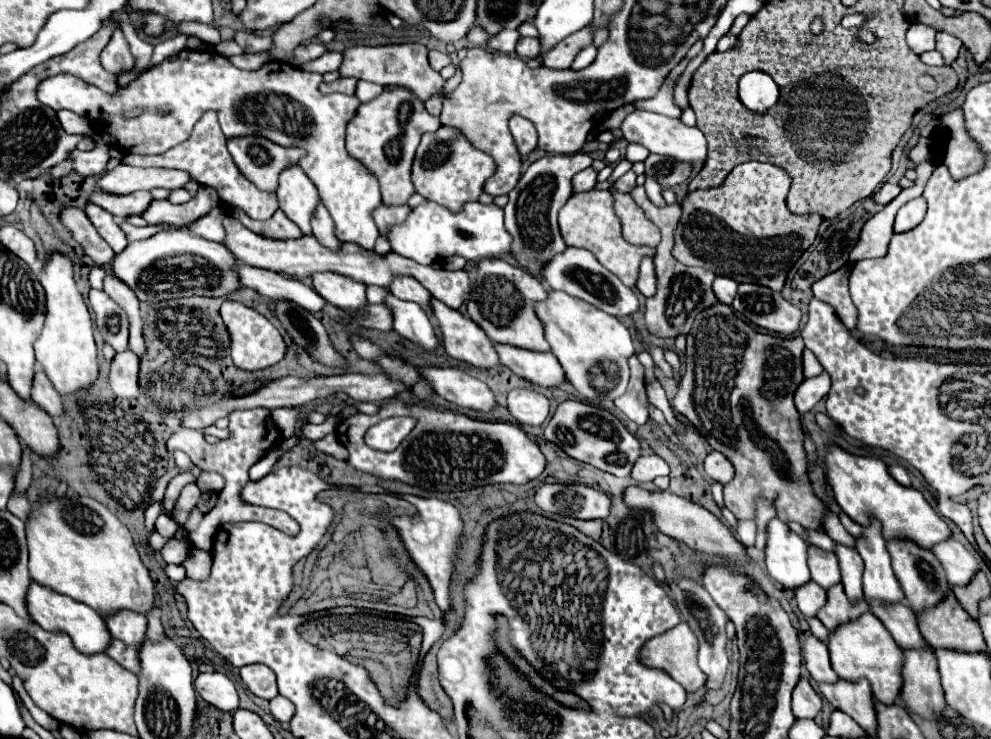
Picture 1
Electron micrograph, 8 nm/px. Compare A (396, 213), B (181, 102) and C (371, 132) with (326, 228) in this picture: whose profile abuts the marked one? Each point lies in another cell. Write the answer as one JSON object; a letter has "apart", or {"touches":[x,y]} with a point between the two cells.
{"A":"apart","B":{"touches":[332,219]},"C":"apart"}

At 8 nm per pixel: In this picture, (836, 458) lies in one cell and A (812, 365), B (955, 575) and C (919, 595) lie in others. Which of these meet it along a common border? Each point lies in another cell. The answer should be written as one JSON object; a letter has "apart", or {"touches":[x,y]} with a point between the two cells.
{"A":"apart","B":{"touches":[939,542]},"C":{"touches":[910,539]}}

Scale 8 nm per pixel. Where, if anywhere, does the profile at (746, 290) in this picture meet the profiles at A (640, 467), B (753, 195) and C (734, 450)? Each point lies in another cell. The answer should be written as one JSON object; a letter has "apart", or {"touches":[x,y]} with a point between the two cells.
{"A":"apart","B":{"touches":[760,284]},"C":{"touches":[760,328]}}

